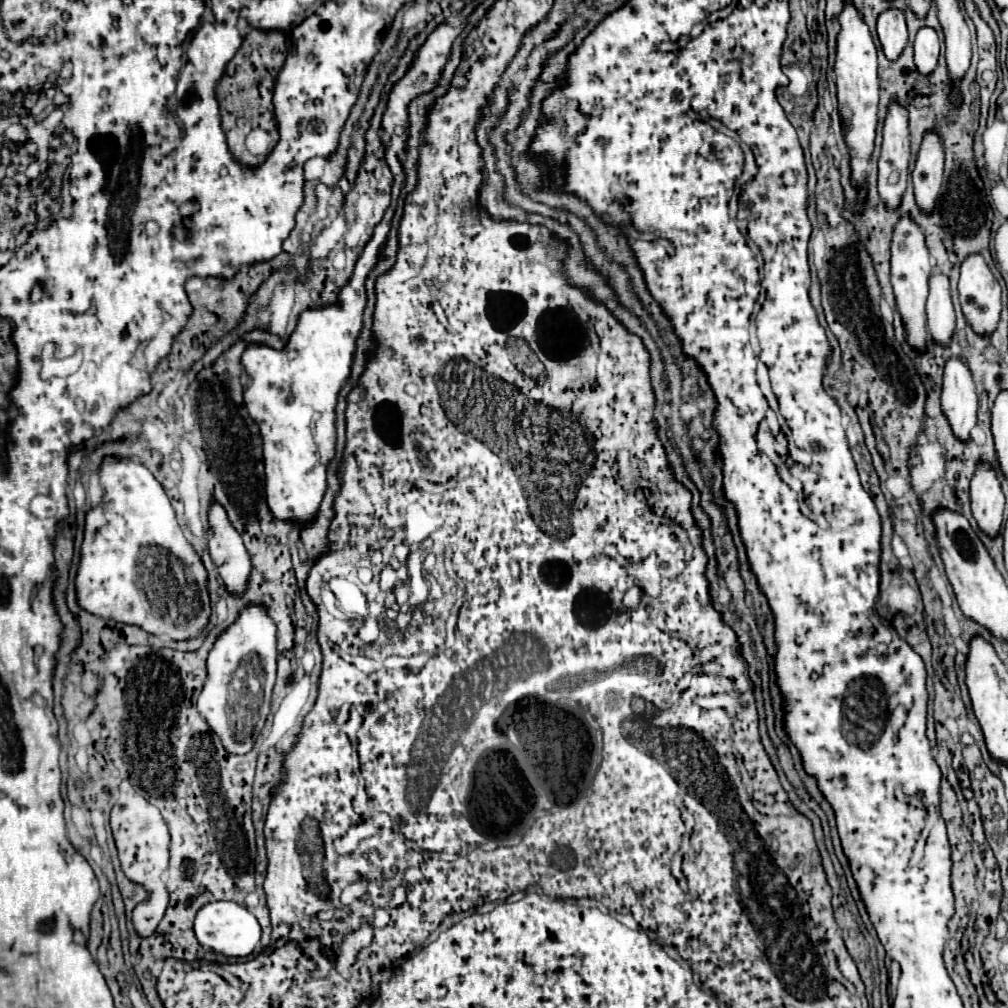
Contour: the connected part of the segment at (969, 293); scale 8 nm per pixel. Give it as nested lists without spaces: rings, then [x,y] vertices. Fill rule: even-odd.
[[[969,254],[961,264],[959,302],[971,328],[991,334],[1001,314],[1001,286],[981,254]]]

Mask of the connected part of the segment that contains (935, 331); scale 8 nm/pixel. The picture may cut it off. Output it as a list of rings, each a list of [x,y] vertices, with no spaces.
[[[933,274],[929,280],[927,328],[933,340],[939,344],[947,344],[955,330],[955,312],[949,292],[949,278],[945,274]]]

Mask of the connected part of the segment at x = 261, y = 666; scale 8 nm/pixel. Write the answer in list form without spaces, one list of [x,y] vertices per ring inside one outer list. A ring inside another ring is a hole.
[[[249,604],[239,612],[237,620],[215,640],[207,656],[207,682],[197,700],[197,710],[209,722],[213,732],[221,736],[223,746],[229,752],[245,754],[255,746],[255,740],[269,714],[271,690],[275,684],[275,670],[277,670],[277,626],[265,606]]]

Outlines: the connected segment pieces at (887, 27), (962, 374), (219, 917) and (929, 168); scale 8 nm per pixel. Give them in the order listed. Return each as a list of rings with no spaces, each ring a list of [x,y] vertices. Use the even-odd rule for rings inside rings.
[[[887,8],[877,18],[877,34],[883,46],[883,52],[889,60],[895,60],[907,44],[907,24],[905,14],[899,8]]]
[[[949,358],[945,362],[941,408],[955,436],[967,440],[971,428],[977,424],[977,392],[971,370],[961,358]]]
[[[211,902],[205,904],[195,918],[195,936],[203,946],[223,952],[225,956],[249,956],[261,938],[261,926],[247,906],[237,902]]]
[[[929,128],[923,136],[915,170],[911,172],[915,186],[915,202],[919,204],[919,208],[923,208],[923,212],[931,212],[931,208],[935,206],[943,178],[943,166],[945,166],[943,134],[939,132],[939,128]]]

